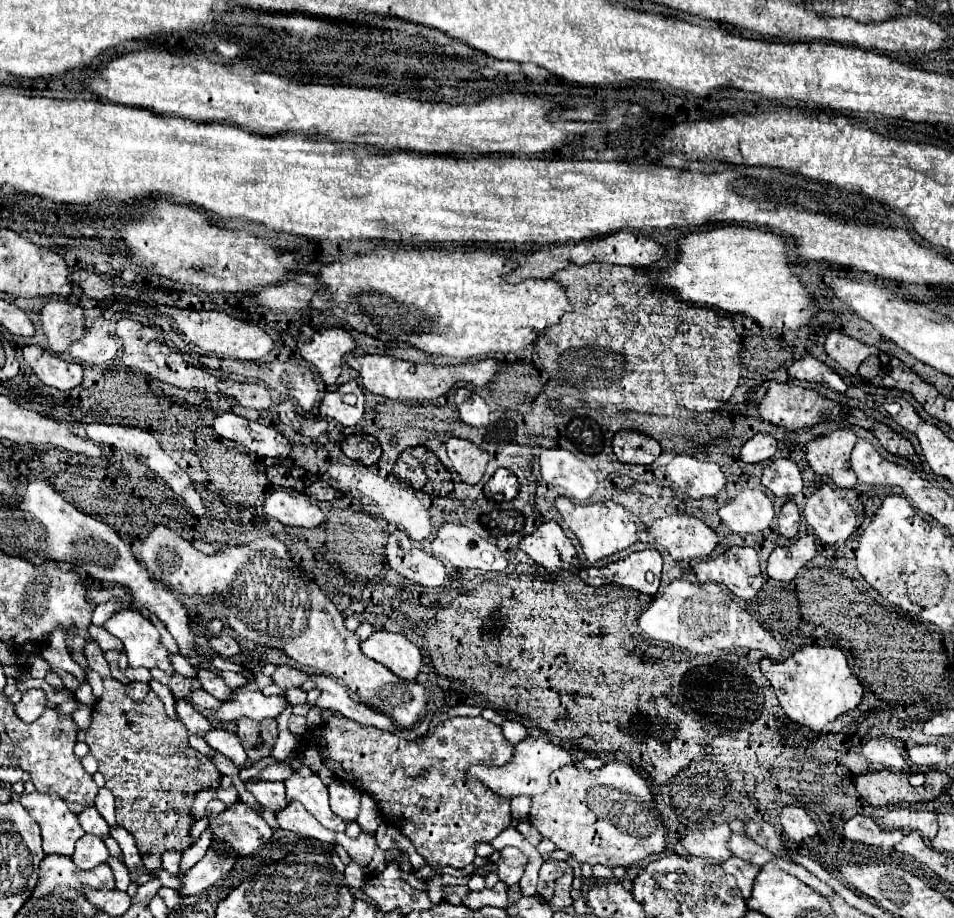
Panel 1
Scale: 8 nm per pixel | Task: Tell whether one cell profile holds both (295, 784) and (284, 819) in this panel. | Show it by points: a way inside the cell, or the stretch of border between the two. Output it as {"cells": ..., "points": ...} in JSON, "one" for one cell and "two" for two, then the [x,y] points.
{"cells":"two","points":[[288,802],[296,801],[303,804],[303,807],[306,807],[307,811],[314,815],[321,825],[335,832]]}

